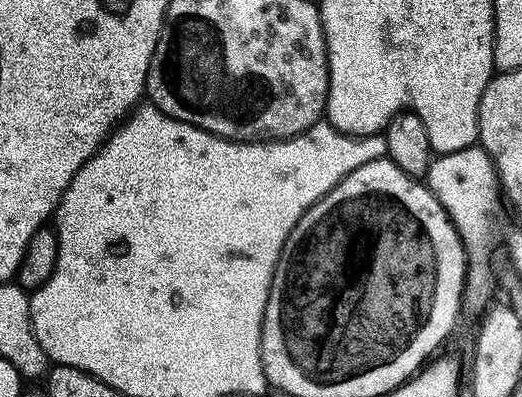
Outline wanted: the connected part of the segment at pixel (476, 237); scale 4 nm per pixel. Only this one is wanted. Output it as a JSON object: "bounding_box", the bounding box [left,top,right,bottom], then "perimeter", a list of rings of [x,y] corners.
{"bounding_box":[427,144,499,307],"perimeter":[[[474,144],[466,150],[436,155],[429,165],[427,185],[453,221],[461,243],[465,245],[468,266],[464,297],[488,307],[489,297],[495,293],[494,271],[489,266],[489,249],[493,246],[493,222],[489,217],[497,210],[497,198],[499,202],[497,169],[493,167],[489,153]]]}

